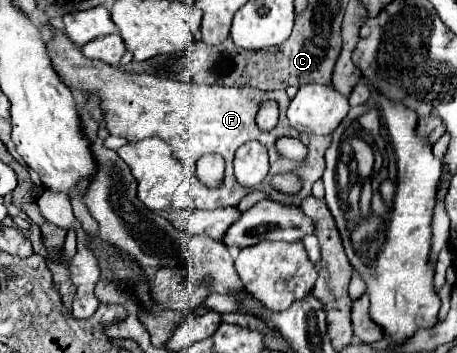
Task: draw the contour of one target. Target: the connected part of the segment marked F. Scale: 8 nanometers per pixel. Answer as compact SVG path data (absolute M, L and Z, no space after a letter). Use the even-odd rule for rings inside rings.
M55 32L53 38L47 42L47 46L49 46L49 54L51 54L55 70L59 72L59 76L63 78L63 82L69 88L79 90L85 96L97 94L101 98L107 130L113 136L123 136L129 142L139 142L143 138L157 136L172 145L175 158L183 166L183 183L175 190L175 194L171 198L171 206L164 210L164 213L168 213L168 219L171 222L171 215L173 216L175 210L197 212L197 228L193 228L191 232L181 230L189 236L198 235L198 211L213 211L218 208L235 206L247 192L251 192L251 188L243 188L233 176L233 154L241 144L245 144L249 140L259 140L269 152L269 174L253 190L265 192L267 198L273 202L281 202L285 206L301 206L301 200L311 196L313 182L317 182L325 170L323 154L325 154L327 146L331 144L331 136L307 136L307 134L301 134L295 128L291 128L285 118L285 110L289 104L289 96L285 94L285 90L263 92L263 90L257 90L251 86L241 86L241 88L195 86L193 82L187 84L187 82L157 78L157 76L149 76L149 74L125 74L125 72L117 70L115 66L109 66L101 60L85 58L81 54L81 50L63 32ZM263 100L275 100L279 104L279 122L269 132L261 132L255 122L255 116L259 112L259 102L263 102ZM283 136L299 138L307 146L309 152L307 152L307 160L303 164L289 160L277 152L275 142ZM207 152L220 154L225 160L225 178L215 190L201 184L196 177L196 162L201 155L207 154ZM289 168L293 168L297 174L303 174L303 190L295 196L283 196L271 188L271 178L275 174L281 174L283 170L287 172Z

